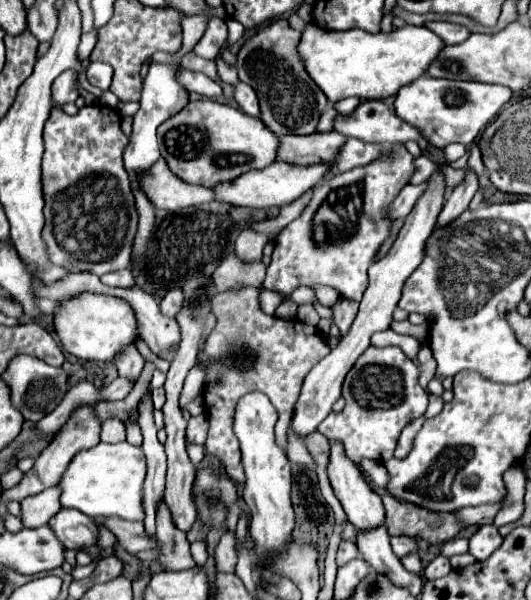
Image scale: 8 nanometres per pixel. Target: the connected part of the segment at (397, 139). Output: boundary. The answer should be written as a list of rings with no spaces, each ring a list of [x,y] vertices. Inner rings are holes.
[[[362,101],[352,115],[338,115],[334,129],[346,137],[356,137],[366,143],[404,145],[406,141],[420,141],[416,127],[404,123],[388,109],[384,101]]]

